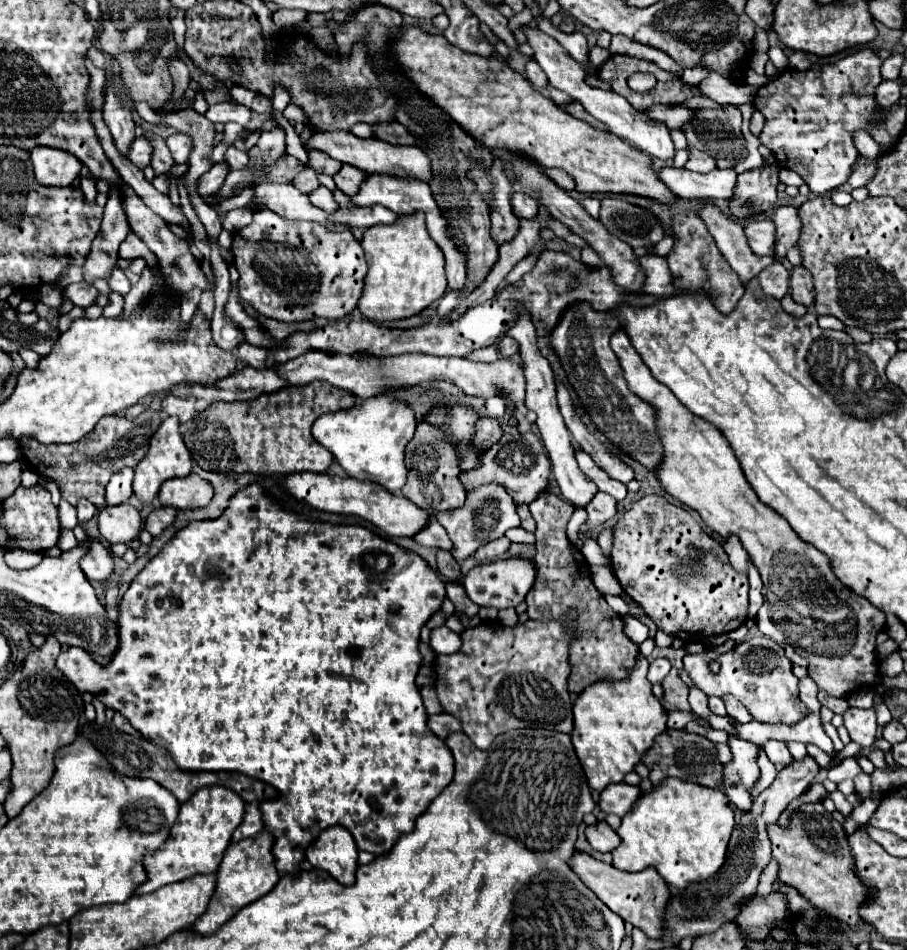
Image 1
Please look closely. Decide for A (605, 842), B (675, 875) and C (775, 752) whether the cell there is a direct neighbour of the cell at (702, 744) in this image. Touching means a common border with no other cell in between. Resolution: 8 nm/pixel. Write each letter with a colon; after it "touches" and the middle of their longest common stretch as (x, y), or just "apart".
A: apart
B: touches (690, 781)
C: apart

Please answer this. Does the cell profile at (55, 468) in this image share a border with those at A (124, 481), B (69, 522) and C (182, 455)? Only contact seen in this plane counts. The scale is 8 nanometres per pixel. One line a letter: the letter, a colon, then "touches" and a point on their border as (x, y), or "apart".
A: touches (106, 486)
B: touches (68, 502)
C: touches (149, 441)

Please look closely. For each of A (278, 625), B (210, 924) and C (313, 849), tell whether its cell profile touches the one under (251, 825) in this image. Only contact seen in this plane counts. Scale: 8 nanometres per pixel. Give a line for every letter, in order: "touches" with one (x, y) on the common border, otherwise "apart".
A: touches (262, 818)
B: touches (248, 836)
C: apart

